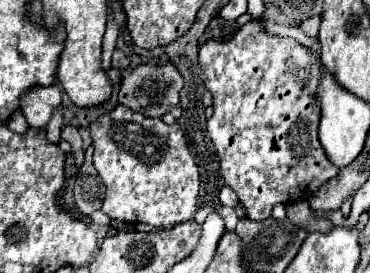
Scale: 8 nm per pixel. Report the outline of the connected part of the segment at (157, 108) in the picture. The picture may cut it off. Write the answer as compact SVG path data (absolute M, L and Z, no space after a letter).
M172 63L166 65L138 65L122 71L122 89L120 89L120 103L134 109L144 111L148 117L162 117L164 113L172 113L176 119L182 115L180 109L180 89L182 89L182 77L176 71Z

